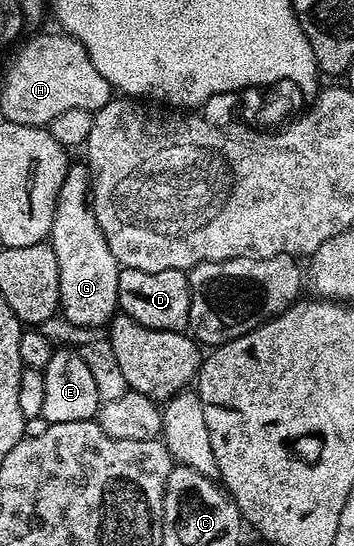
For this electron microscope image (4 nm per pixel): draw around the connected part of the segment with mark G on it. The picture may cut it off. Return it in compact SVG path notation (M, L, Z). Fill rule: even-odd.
M69 164L68 174L58 191L54 223L50 234L50 244L58 259L58 283L60 284L59 312L72 325L85 325L92 329L95 325L107 326L118 309L118 275L121 266L110 251L104 233L98 227L98 219L92 210L90 200L90 174L83 164Z

